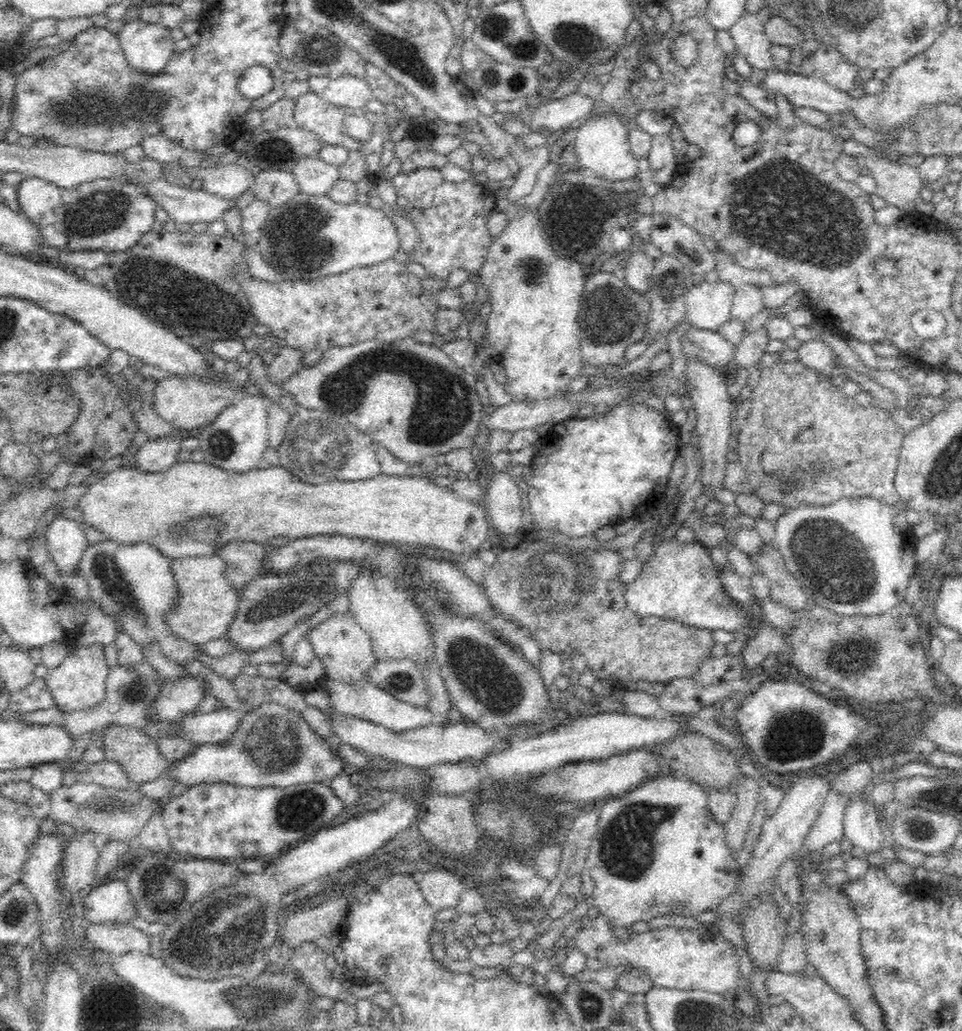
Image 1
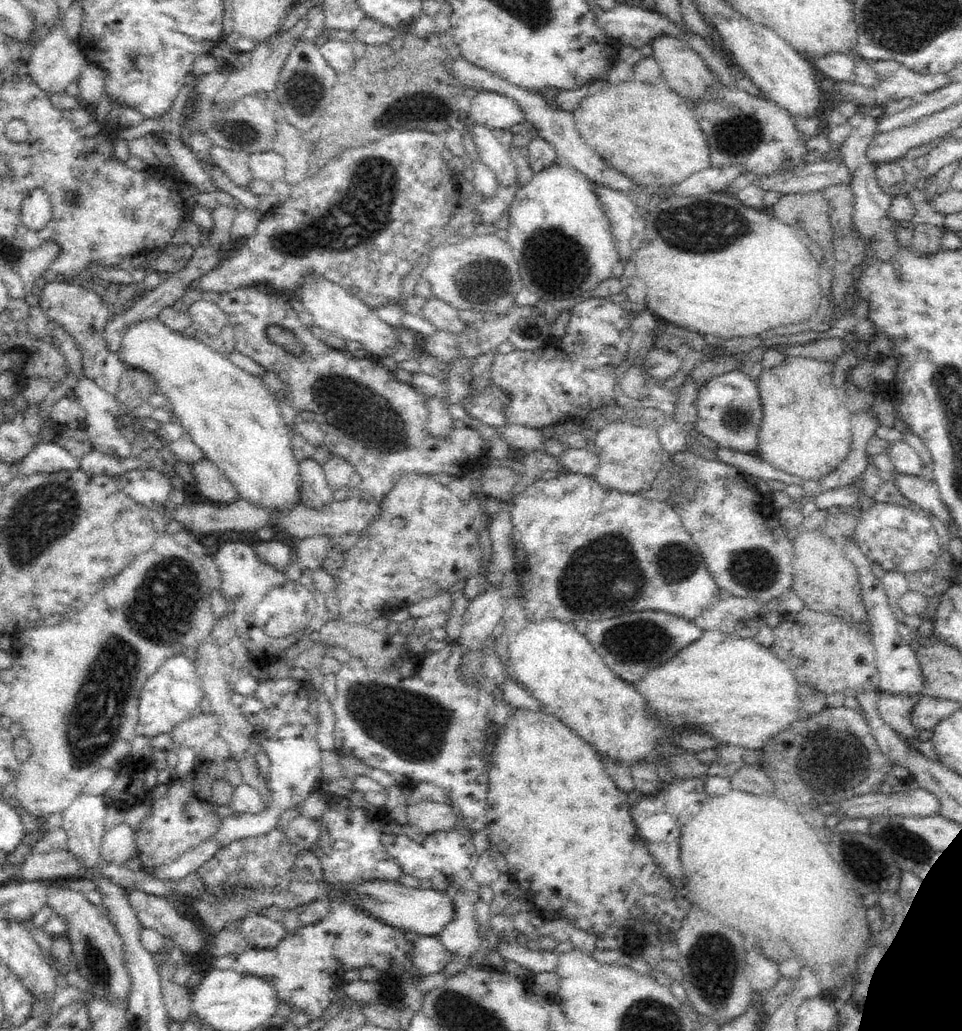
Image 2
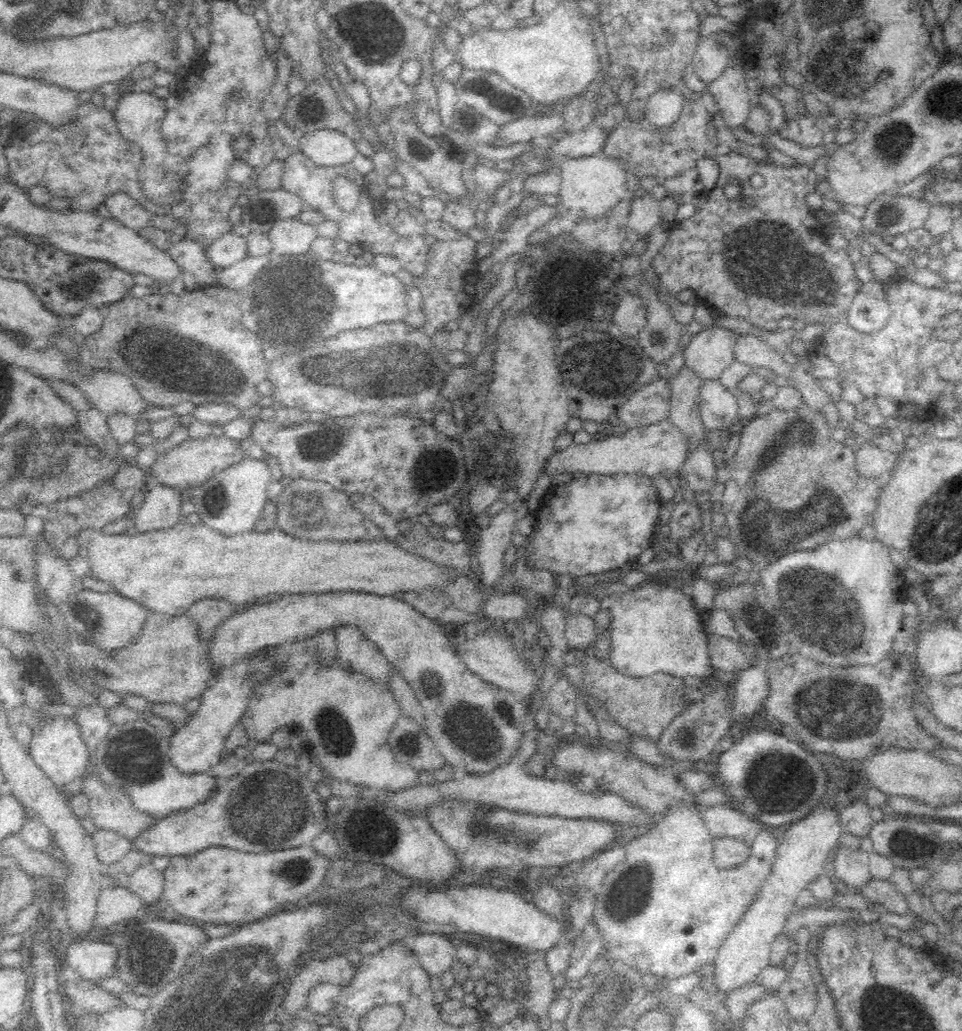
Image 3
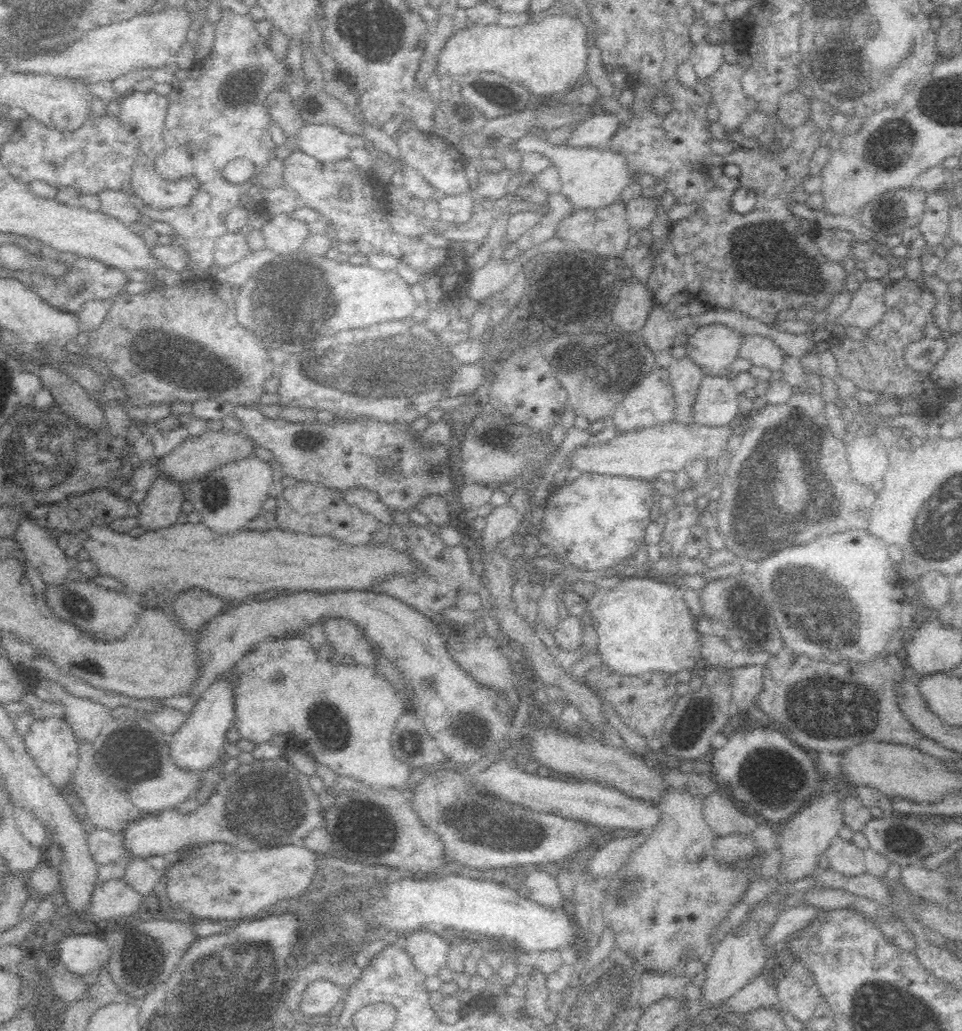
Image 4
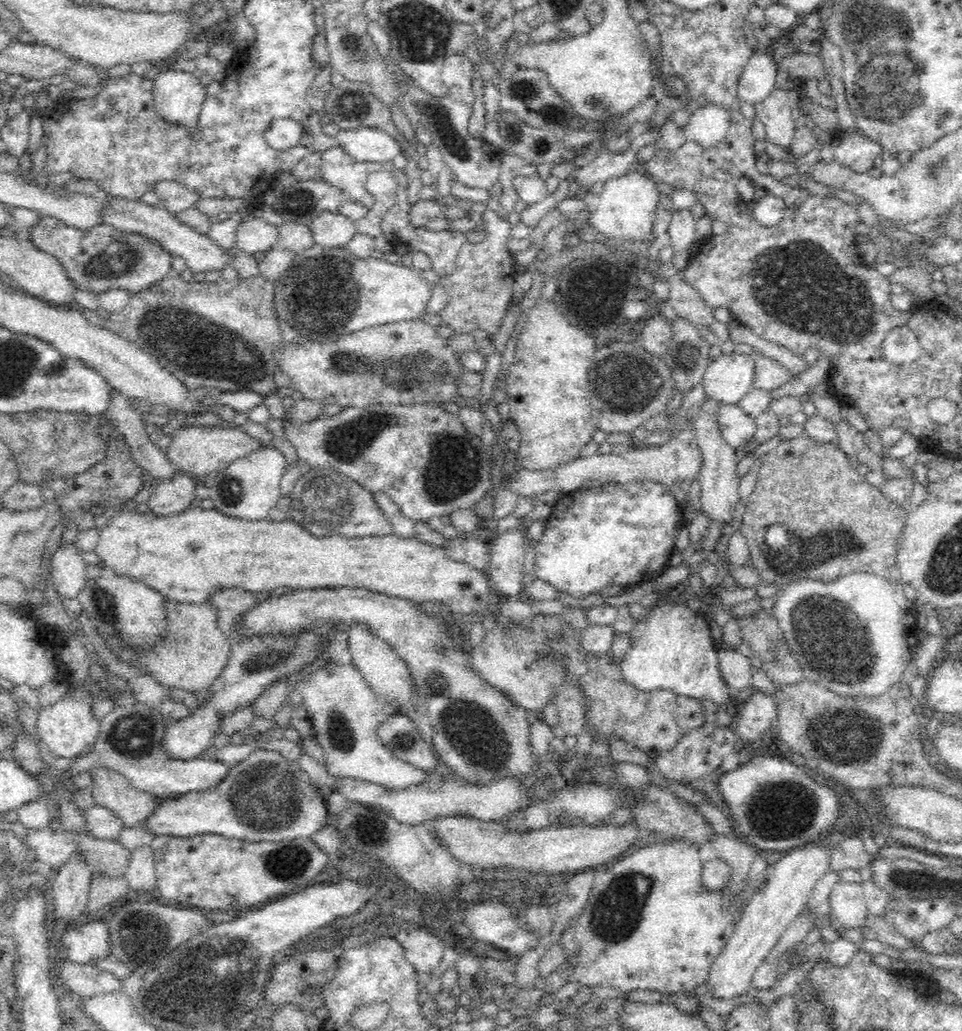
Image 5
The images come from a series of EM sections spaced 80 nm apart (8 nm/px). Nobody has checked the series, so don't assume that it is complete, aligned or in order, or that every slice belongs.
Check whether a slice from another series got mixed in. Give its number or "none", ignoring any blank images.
2

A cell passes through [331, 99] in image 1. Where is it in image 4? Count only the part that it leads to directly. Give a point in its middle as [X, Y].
[323, 142]

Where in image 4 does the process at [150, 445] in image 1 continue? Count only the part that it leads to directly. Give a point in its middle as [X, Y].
[162, 508]

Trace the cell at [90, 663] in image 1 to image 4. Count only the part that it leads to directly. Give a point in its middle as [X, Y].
[51, 742]

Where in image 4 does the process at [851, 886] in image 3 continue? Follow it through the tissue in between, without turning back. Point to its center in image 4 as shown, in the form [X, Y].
[844, 857]

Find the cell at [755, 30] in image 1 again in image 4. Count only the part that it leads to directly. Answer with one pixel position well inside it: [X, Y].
[725, 87]

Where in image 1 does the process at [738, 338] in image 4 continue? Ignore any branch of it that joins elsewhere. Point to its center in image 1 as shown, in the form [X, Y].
[709, 306]

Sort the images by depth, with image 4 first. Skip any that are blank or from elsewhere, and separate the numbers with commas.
4, 3, 5, 1

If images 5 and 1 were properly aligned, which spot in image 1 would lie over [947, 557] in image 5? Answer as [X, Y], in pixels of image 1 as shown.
[939, 469]

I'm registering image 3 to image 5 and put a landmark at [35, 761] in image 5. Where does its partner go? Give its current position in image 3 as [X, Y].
[38, 789]

